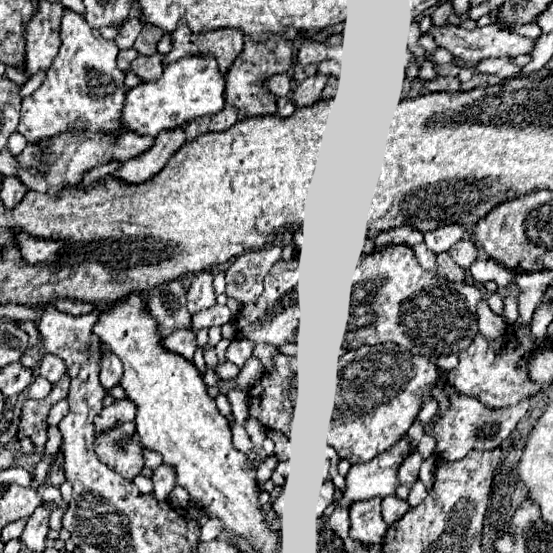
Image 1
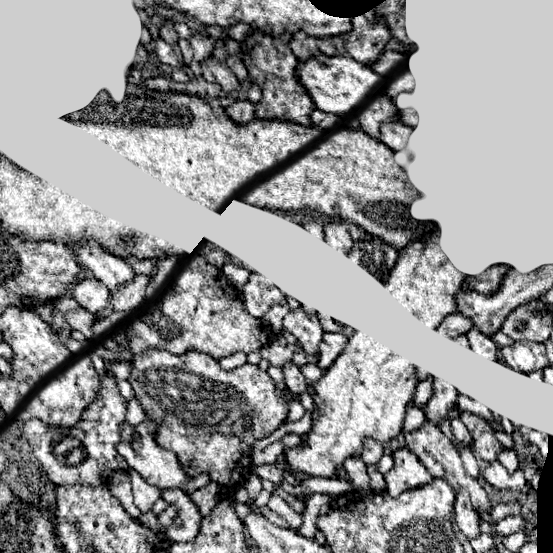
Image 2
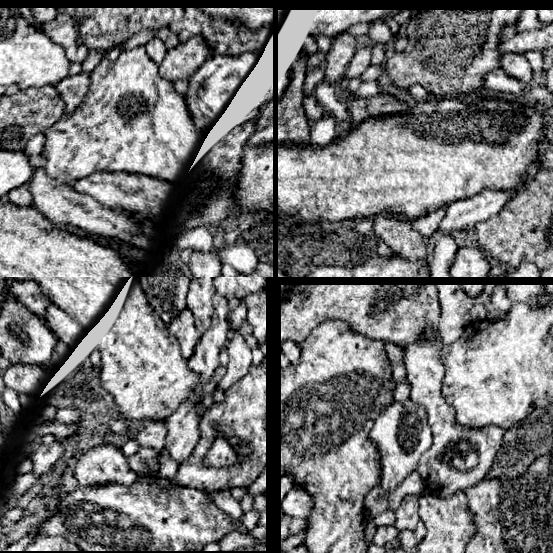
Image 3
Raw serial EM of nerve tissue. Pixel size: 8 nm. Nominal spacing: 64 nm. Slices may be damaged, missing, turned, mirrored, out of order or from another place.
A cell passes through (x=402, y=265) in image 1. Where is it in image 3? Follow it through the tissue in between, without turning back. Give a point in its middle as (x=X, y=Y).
(x=390, y=300)

